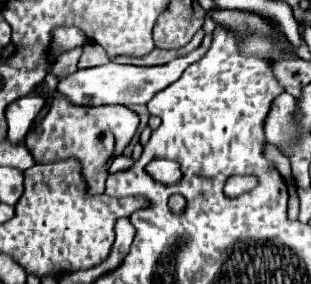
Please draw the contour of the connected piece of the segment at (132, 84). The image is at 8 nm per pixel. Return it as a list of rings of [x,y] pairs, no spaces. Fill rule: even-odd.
[[[208,34],[204,38],[200,48],[196,48],[188,56],[176,58],[164,66],[148,66],[148,68],[144,66],[142,68],[142,66],[122,66],[116,62],[108,62],[104,66],[82,68],[82,70],[76,70],[74,74],[62,78],[58,82],[58,88],[68,100],[72,100],[74,104],[80,104],[80,106],[102,106],[102,104],[112,104],[112,102],[122,104],[122,106],[148,104],[148,100],[152,100],[152,96],[156,96],[160,90],[164,90],[172,82],[176,82],[192,62],[198,62],[210,48],[210,42],[212,42],[212,34]],[[204,46],[206,46],[206,50],[204,50]]]

